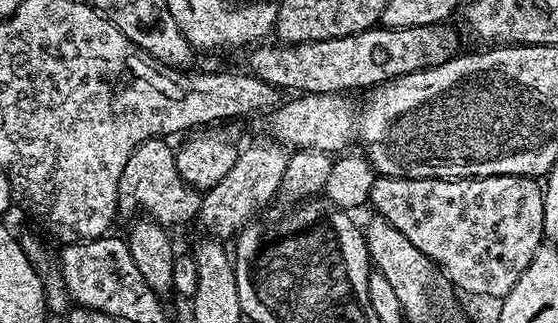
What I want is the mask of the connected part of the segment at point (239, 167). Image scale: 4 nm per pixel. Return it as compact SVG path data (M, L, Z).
M263 138L249 148L241 147L236 154L230 174L222 178L214 187L207 189L201 198L198 223L205 228L209 237L220 242L235 237L240 229L248 225L249 220L257 215L259 208L264 207L280 191L282 174L286 174L289 153L283 144L277 144L271 138Z

